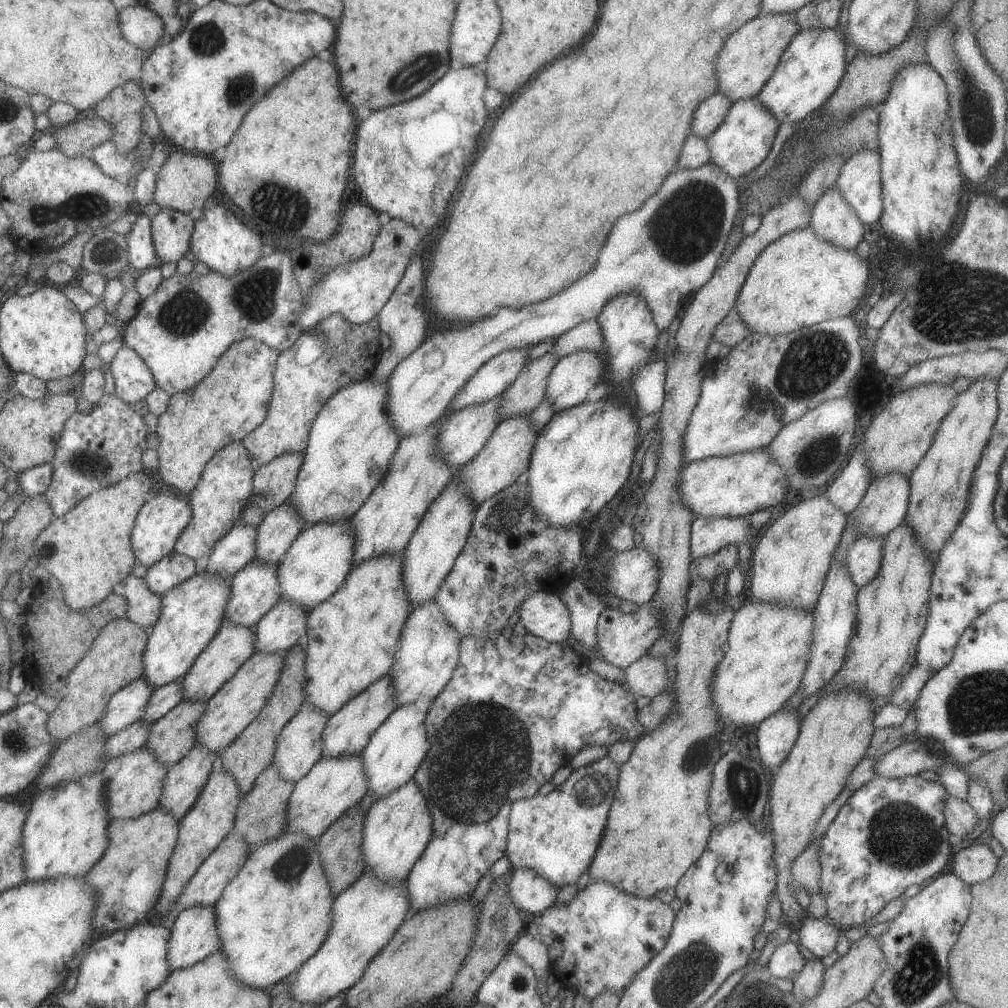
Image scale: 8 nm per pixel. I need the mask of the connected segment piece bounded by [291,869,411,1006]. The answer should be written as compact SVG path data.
M368 869L350 886L340 891L333 904L333 923L326 942L294 973L291 982L293 999L298 1003L314 1003L320 1006L343 990L354 986L365 973L368 963L390 942L398 927L408 918L411 900L404 881L396 884L381 881Z

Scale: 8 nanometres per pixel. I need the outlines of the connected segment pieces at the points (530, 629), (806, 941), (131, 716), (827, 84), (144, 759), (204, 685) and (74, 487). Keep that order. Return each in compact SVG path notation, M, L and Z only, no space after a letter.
M540 591L520 606L520 617L527 632L551 643L571 638L571 614L568 605L553 593Z
M807 915L795 939L808 948L816 958L822 960L837 947L841 930L844 929L828 917L817 919Z
M144 677L122 687L108 701L101 727L106 736L116 734L129 724L143 718L148 701L156 690Z
M824 27L821 29L802 29L796 33L788 48L782 54L780 62L772 75L772 78L762 87L757 94L759 101L774 113L774 116L782 122L800 122L810 112L818 110L827 98L837 89L839 82L846 72L846 43L839 27Z
M144 745L112 757L102 771L106 777L106 800L109 802L111 820L136 818L159 807L169 768L158 760L150 747Z
M224 619L216 636L214 636L208 643L208 646L198 655L192 668L183 676L183 699L202 699L208 702L209 698L212 698L222 688L222 685L226 684L238 672L240 666L255 653L254 643L255 628L252 630L250 627Z
M105 394L88 413L76 411L66 422L62 429L62 436L58 439L53 464L53 473L50 484L47 486L44 496L53 512L53 518L64 516L71 508L74 508L83 498L102 488L108 488L130 473L144 470L142 454L149 448L147 429L144 417L141 417L128 403L117 396Z

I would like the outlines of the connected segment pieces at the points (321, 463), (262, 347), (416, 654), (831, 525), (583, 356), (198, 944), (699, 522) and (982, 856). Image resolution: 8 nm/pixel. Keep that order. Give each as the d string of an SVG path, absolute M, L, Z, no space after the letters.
M372 375L344 385L318 411L309 434L303 463L299 470L294 492L286 503L295 506L298 514L310 525L317 522L336 522L351 519L363 502L373 493L386 476L391 458L399 445L399 430L387 415L389 382L375 381Z
M248 337L242 339L241 341L236 341L228 347L228 350L226 350L222 356L220 356L218 362L210 371L210 374L207 374L194 388L176 393L170 397L166 412L159 416L159 425L156 432L159 438L159 445L157 448L159 465L157 469L166 484L170 484L170 486L177 488L182 495L191 493L194 488L198 486L206 463L214 456L214 454L216 454L216 452L218 452L218 450L231 442L241 441L249 432L252 432L255 428L258 428L258 426L266 420L274 388L274 369L276 368L277 358L279 356L279 351L271 346L268 346L265 342L255 339L254 337Z
M436 600L416 605L400 635L401 646L391 666L391 679L397 706L410 703L428 704L452 678L460 656L461 634L446 620Z
M826 493L795 506L786 505L785 513L764 532L754 548L750 568L750 592L761 601L781 602L789 607L814 610L823 589L835 548L847 526L845 515Z
M583 350L560 357L549 372L547 397L561 411L586 401L590 388L602 382L604 360L597 352Z
M192 905L181 910L169 940L170 968L181 969L222 949L214 905Z
M748 517L694 518L690 537L692 558L707 557L730 545L750 545L757 534Z
M974 842L953 854L952 870L958 878L972 886L989 879L996 870L999 859L988 845Z

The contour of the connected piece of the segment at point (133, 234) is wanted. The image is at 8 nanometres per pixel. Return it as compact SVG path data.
M144 213L137 215L138 220L133 230L126 235L129 246L129 264L140 270L161 268L164 262L159 258L154 246L151 217Z

